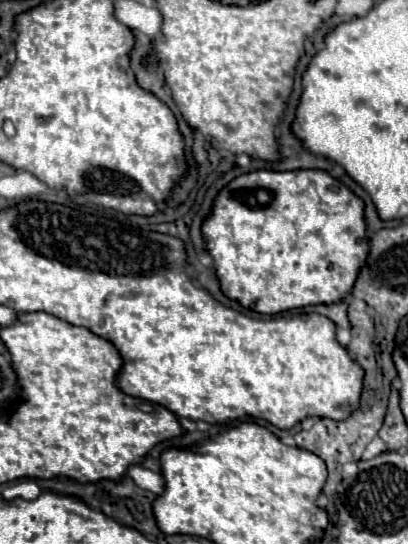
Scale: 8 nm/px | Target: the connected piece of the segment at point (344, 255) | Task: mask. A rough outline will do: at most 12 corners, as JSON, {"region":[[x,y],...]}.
{"region":[[257,170],[203,236],[261,314],[343,302],[365,202],[325,170]]}

